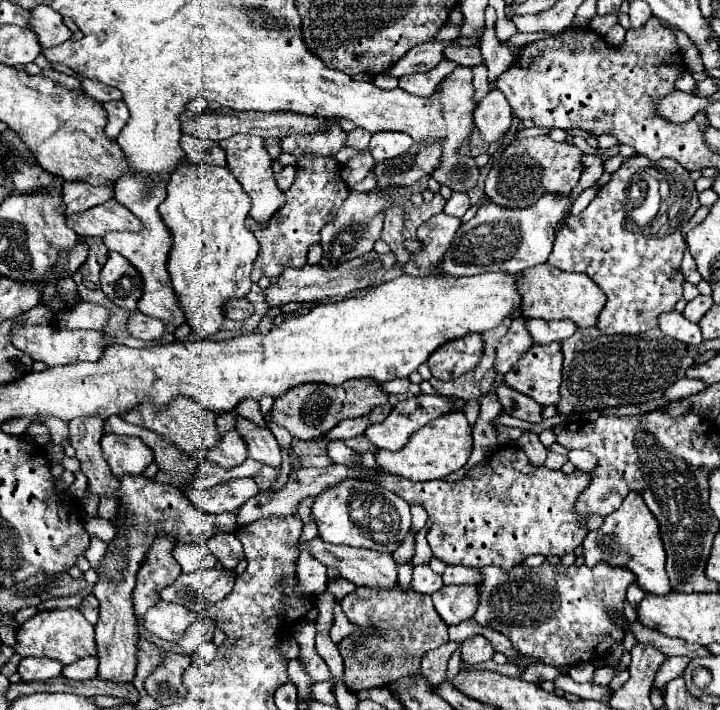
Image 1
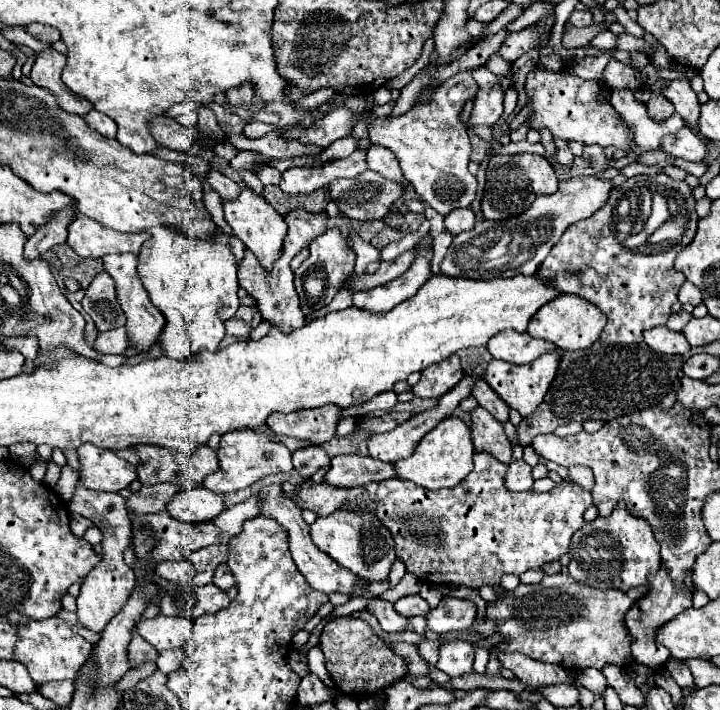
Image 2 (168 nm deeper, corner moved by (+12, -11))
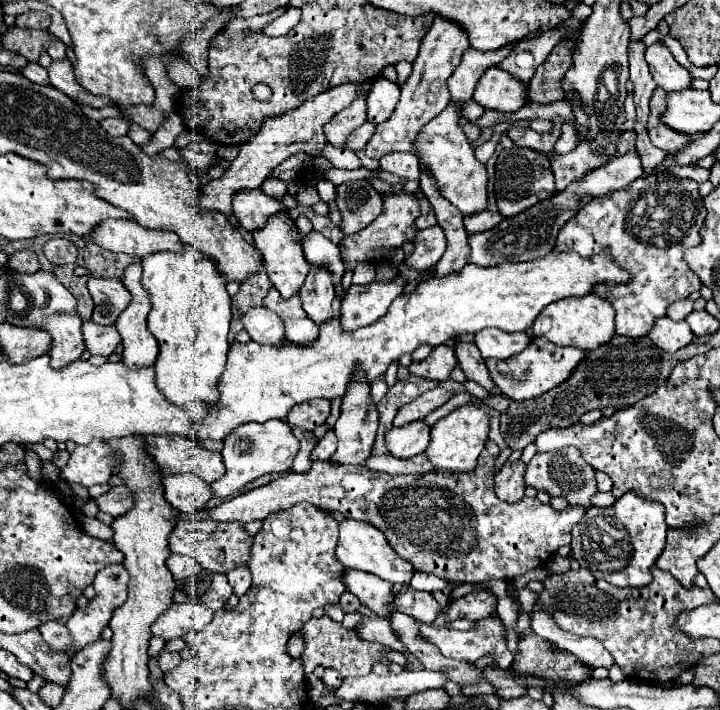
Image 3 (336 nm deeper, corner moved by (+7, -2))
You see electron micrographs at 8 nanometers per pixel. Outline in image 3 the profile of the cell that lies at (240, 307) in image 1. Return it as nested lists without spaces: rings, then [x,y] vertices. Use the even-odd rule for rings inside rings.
[[[251,308],[243,318],[241,318],[245,330],[249,332],[251,340],[259,342],[259,344],[271,344],[277,346],[285,344],[285,328],[283,322],[279,320],[279,316],[275,316],[275,312],[267,310],[267,308]]]

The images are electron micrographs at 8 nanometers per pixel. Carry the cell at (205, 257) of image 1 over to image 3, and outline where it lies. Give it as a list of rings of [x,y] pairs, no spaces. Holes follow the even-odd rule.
[[[183,246],[183,252],[159,252],[149,254],[141,262],[143,276],[141,286],[151,298],[151,310],[147,316],[147,328],[159,342],[159,356],[155,360],[155,384],[159,392],[173,404],[185,406],[193,400],[203,400],[207,406],[219,402],[219,376],[225,368],[225,358],[229,352],[229,322],[231,322],[231,296],[225,286],[227,280],[219,276],[215,262],[207,260],[203,254],[191,246]]]

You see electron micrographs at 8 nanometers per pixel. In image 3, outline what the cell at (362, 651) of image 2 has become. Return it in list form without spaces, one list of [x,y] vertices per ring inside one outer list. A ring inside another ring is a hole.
[[[329,616],[323,618],[309,618],[301,628],[299,634],[305,640],[305,650],[303,650],[303,666],[305,666],[305,674],[313,674],[313,670],[317,666],[321,668],[335,668],[341,672],[343,678],[347,676],[365,676],[371,672],[373,662],[377,660],[385,660],[385,646],[375,644],[375,642],[363,642],[359,640],[355,630],[347,630],[341,624],[333,622]]]

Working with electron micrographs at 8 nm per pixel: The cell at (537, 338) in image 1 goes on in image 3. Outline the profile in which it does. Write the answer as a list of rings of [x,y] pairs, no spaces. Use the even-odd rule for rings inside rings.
[[[483,328],[483,332],[475,332],[475,344],[483,358],[509,358],[521,352],[531,338],[525,332],[503,332],[499,328]]]

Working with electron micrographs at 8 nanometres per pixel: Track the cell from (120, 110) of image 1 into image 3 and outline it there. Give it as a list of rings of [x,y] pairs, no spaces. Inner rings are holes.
[[[107,118],[101,122],[101,126],[109,136],[125,136],[129,132],[129,122],[123,118]]]

